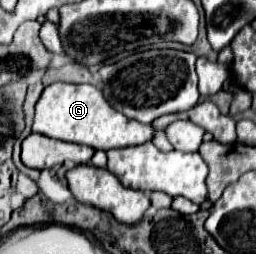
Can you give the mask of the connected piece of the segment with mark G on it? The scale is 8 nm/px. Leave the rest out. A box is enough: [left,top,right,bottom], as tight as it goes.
[32,83,154,151]

